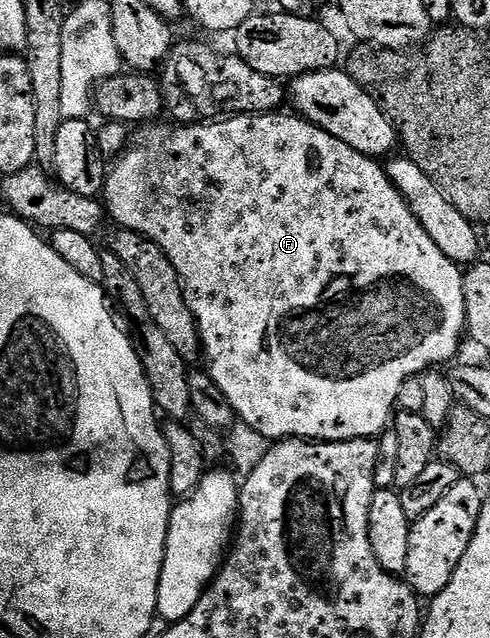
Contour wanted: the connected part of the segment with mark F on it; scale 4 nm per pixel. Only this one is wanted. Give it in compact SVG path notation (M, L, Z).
M284 112L254 113L246 117L226 117L207 123L167 123L168 125L145 123L139 126L131 134L126 148L115 158L115 161L117 160L116 165L114 161L114 164L109 168L108 178L104 180L102 204L107 216L111 220L113 217L119 228L129 229L135 233L141 233L143 237L149 237L158 247L162 247L162 251L170 259L170 263L174 263L174 267L180 276L180 282L184 285L184 291L188 295L192 314L196 316L196 322L200 324L202 357L203 360L208 360L206 372L212 376L214 383L218 383L218 387L222 387L226 399L230 399L230 407L234 407L237 418L243 424L249 425L251 429L258 431L265 439L271 439L273 442L285 439L303 439L317 443L376 439L389 428L390 422L393 420L394 410L397 408L398 390L401 389L402 383L406 383L408 377L423 374L433 367L443 366L440 365L443 361L450 360L459 351L460 340L465 340L467 309L466 295L463 291L464 273L461 266L456 265L450 259L446 259L446 255L442 255L442 251L438 251L434 239L430 239L430 235L426 235L422 223L418 223L414 211L410 211L406 199L402 199L402 195L396 190L392 180L388 178L385 166L377 158L362 155L358 151L354 151L354 147L350 147L350 143L342 143L342 139L334 139L334 135L322 131L322 127L305 121L299 115Z

